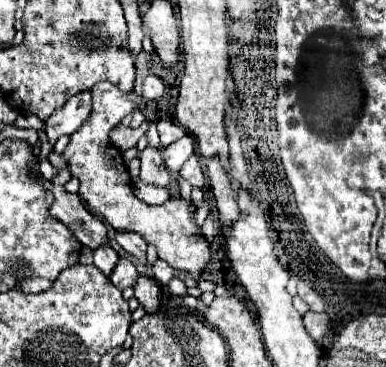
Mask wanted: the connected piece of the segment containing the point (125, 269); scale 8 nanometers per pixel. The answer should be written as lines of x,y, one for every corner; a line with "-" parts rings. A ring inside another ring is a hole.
120,259
114,273
110,275
110,281
122,291
126,287
134,287
138,279
138,271
130,259

